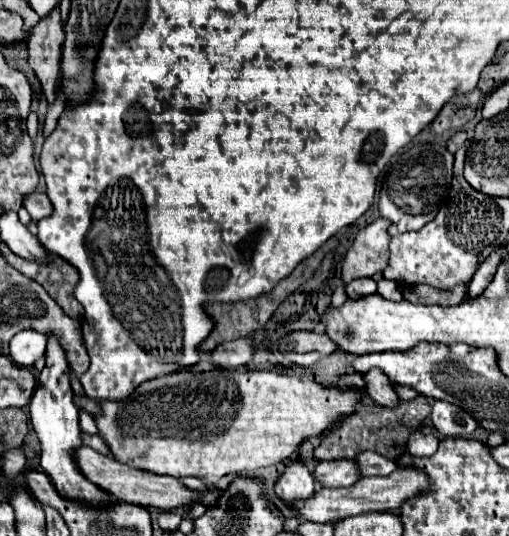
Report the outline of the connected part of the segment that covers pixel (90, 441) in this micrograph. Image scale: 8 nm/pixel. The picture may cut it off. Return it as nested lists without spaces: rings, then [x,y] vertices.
[[[81,433],[81,439],[83,439],[83,445],[103,453],[103,455],[109,455],[109,449],[105,445],[105,441],[99,437],[99,435],[89,435],[89,433]]]

